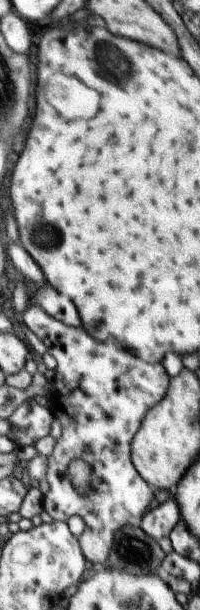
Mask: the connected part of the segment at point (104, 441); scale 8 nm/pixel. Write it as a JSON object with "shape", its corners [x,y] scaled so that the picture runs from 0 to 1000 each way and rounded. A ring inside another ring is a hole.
{"shape":[[[150,500],[135,505],[115,513],[115,528],[215,559],[235,575],[285,592],[275,620],[255,626],[255,661],[240,669],[270,687],[305,695],[315,710],[280,721],[265,743],[235,749],[230,785],[245,805],[210,815],[215,834],[275,854],[340,854],[355,846],[395,844],[425,856],[425,867],[395,879],[395,887],[410,889],[435,920],[455,920],[470,926],[515,926],[545,916],[575,870],[595,870],[625,861],[695,866],[710,859],[705,844],[730,844],[735,831],[765,818],[765,805],[745,802],[745,793],[685,775],[655,756],[655,723],[695,707],[725,680],[795,657],[830,654],[860,618],[845,618],[805,595],[725,593],[635,574],[585,572],[575,566],[495,559],[425,538],[285,526],[185,500]],[[365,752],[410,752],[455,762],[465,770],[455,798],[435,802],[435,808],[395,808],[390,798],[370,797],[355,775],[335,775],[345,759]]]}

